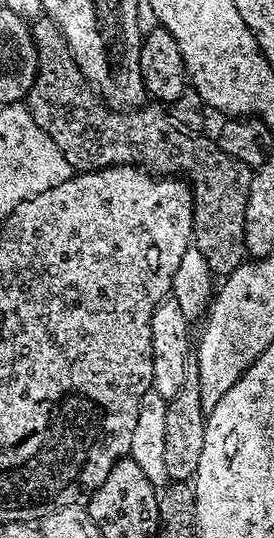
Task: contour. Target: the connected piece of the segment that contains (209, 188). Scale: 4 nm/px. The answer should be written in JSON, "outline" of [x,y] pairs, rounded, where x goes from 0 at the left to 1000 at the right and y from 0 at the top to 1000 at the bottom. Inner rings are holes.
{"outline":[[[146,33],[124,39],[120,65],[128,91],[142,102],[142,136],[128,139],[120,160],[91,180],[91,199],[113,217],[193,257],[208,279],[237,286],[237,301],[277,322],[350,320],[361,312],[398,312],[423,305],[489,305],[595,331],[690,331],[697,362],[712,368],[712,420],[704,454],[719,468],[759,483],[759,494],[785,509],[825,509],[872,496],[905,481],[887,429],[894,428],[894,390],[909,383],[909,353],[923,316],[894,301],[821,286],[781,258],[741,249],[701,249],[664,238],[591,191],[540,190],[496,208],[401,208],[376,193],[332,180],[336,158],[296,138],[259,104],[245,74],[193,39]]]}

